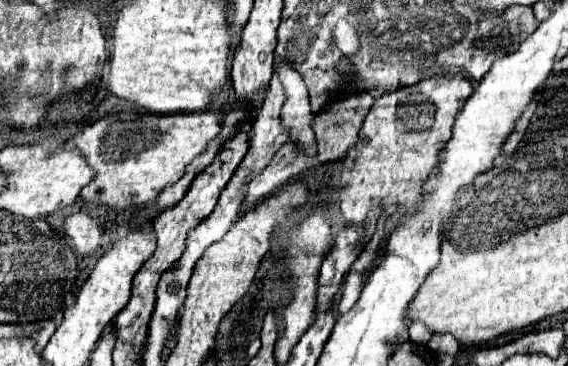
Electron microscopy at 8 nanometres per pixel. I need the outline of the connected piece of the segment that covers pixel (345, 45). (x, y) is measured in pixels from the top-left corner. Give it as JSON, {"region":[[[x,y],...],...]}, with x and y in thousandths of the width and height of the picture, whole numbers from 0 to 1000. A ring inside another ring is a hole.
{"region":[[[599,57],[592,68],[592,85],[588,85],[588,117],[595,123],[595,134],[609,150],[620,150],[630,139],[634,128],[634,101],[623,90],[623,79],[609,63],[609,57]]]}

